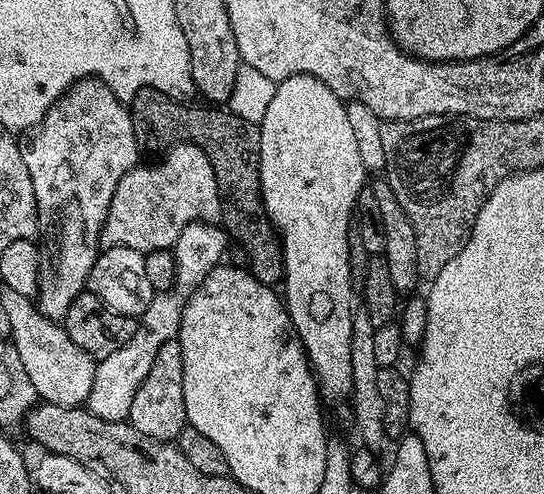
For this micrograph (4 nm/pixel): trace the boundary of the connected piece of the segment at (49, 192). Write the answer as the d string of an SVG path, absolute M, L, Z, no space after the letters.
M84 78L61 95L28 138L31 139L27 143L24 141L21 146L23 163L25 168L29 168L29 180L33 180L39 217L38 237L43 238L39 255L37 305L46 318L62 320L77 296L88 289L93 264L101 253L103 225L113 200L113 192L117 192L117 184L121 184L123 177L140 165L141 151L137 136L133 136L130 109L124 99L116 96L98 78Z

